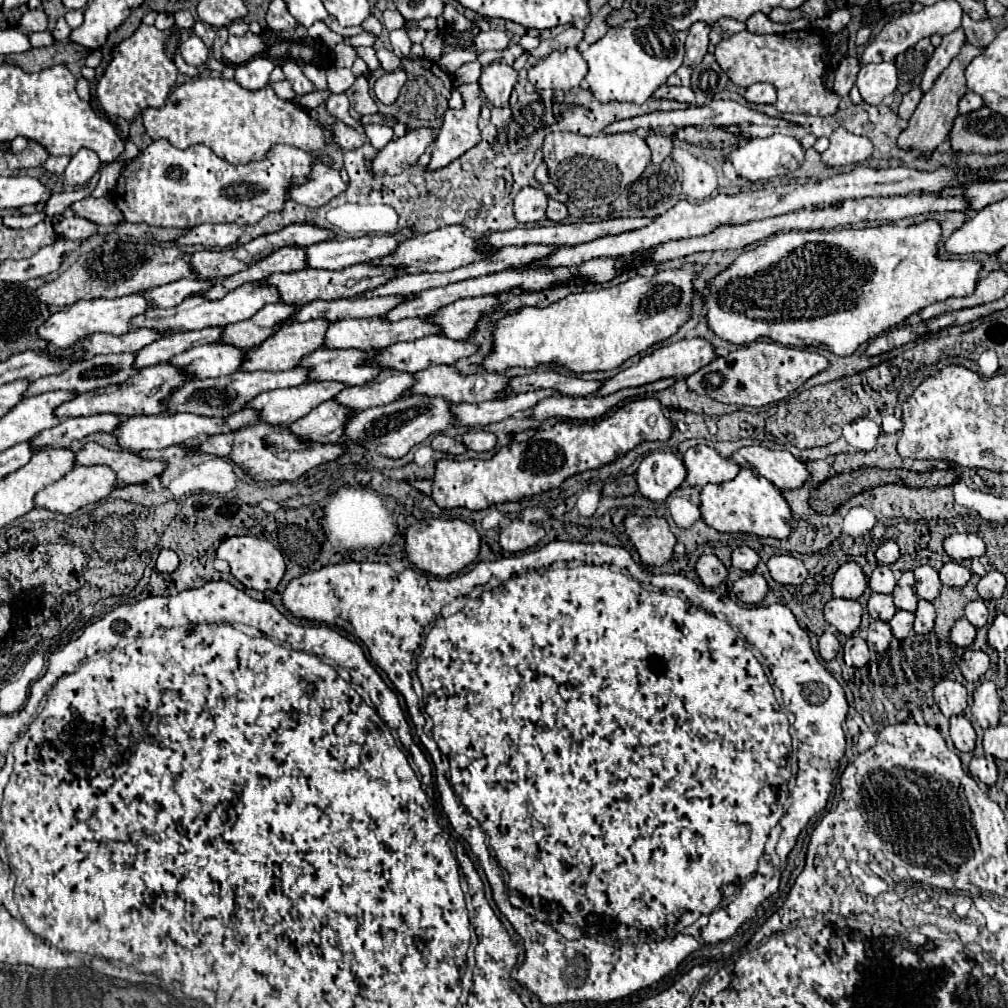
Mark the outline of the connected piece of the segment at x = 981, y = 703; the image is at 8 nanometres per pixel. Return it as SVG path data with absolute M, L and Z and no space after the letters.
M983 680L981 686L973 692L973 706L971 706L971 712L975 720L981 724L981 728L991 728L999 724L999 708L1001 700L997 696L995 684Z

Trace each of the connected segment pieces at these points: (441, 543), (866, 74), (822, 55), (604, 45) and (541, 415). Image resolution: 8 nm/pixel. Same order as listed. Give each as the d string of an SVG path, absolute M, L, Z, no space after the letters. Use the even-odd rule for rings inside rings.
M431 519L422 520L412 525L405 532L405 552L407 558L423 572L429 572L439 578L447 578L451 574L461 572L467 564L471 564L479 554L479 534L473 526L463 520ZM429 523L429 524L428 524Z
M893 62L865 64L857 74L857 88L865 104L877 106L897 90L897 68Z
M799 30L787 34L757 36L749 32L733 34L721 40L715 50L717 64L727 72L729 80L739 88L749 88L757 82L769 82L777 90L777 110L793 114L829 116L839 106L839 96L823 86L823 74L827 66L827 48L823 36L817 30Z
M639 16L635 20L627 20L619 28L609 28L609 32L581 52L587 62L587 84L591 94L601 102L631 102L643 104L651 98L651 94L667 82L667 78L681 66L683 62L683 44L685 32L673 30L669 24L649 22Z
M663 378L645 386L637 386L637 388L625 388L619 390L615 394L597 398L597 396L583 396L583 398L571 398L571 396L549 396L539 400L533 408L531 408L531 416L535 420L547 420L547 418L569 418L569 420L591 420L591 418L599 418L605 412L609 412L613 406L617 406L619 402L627 400L627 398L639 398L651 394L651 392L659 392L665 390L673 384L673 378Z

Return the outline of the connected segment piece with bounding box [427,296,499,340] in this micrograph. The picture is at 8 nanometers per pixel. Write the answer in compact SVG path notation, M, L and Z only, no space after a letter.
M481 296L481 298L463 298L449 306L439 308L429 314L429 324L439 326L439 334L451 340L465 340L469 332L475 328L475 322L483 312L491 312L499 308L499 298Z

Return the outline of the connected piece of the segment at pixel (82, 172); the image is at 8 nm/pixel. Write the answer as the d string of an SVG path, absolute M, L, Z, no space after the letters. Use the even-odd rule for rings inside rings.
M81 148L69 162L67 170L65 170L65 182L69 186L83 186L85 182L91 180L91 176L99 170L101 160L93 150Z

